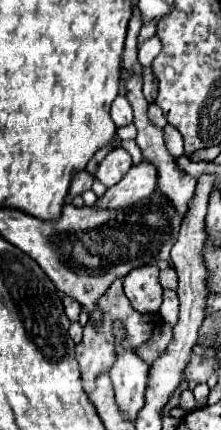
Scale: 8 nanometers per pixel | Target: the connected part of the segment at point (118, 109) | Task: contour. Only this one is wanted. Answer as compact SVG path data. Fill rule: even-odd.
M118 94L118 98L112 102L110 116L112 116L112 120L114 120L116 126L128 126L132 122L132 106L124 98L124 94Z

